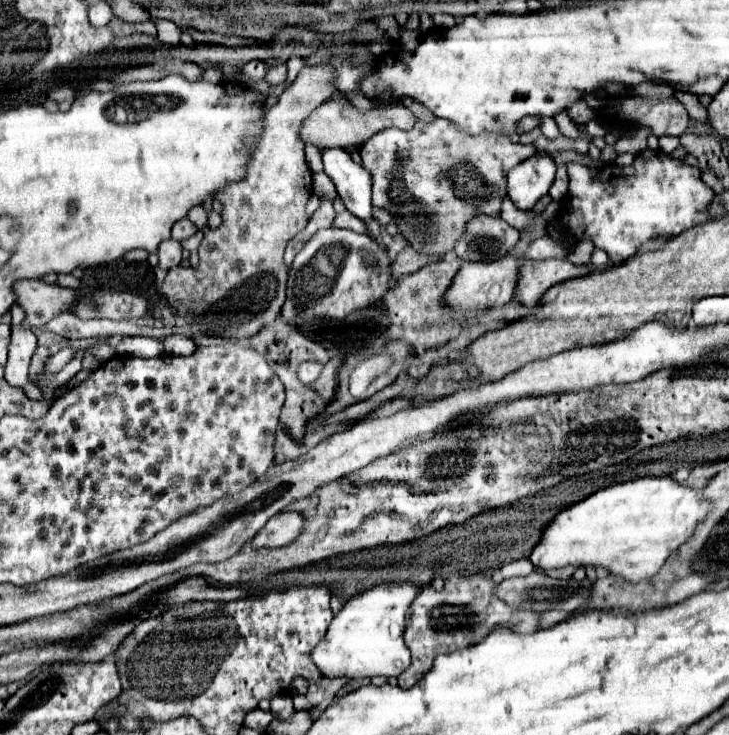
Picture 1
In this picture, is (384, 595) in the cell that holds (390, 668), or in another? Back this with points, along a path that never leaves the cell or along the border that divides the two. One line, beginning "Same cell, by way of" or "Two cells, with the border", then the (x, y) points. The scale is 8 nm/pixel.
Same cell, by way of (371, 632)

